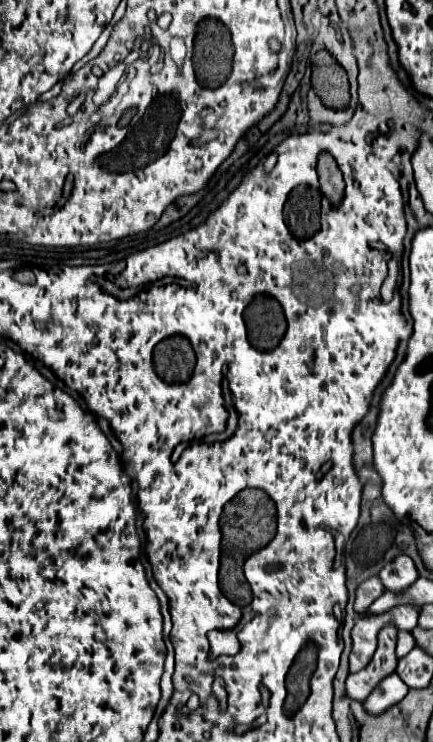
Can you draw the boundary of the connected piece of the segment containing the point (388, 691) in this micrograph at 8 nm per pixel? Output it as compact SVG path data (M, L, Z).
M389 674L385 680L379 682L379 686L363 700L363 708L367 714L379 716L383 714L387 708L395 706L397 702L401 702L407 696L409 688L407 684L397 676L397 674Z

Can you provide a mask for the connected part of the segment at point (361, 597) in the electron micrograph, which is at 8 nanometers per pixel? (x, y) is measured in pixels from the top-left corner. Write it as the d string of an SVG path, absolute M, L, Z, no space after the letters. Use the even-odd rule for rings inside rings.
M377 576L365 580L363 584L359 584L357 588L357 598L355 598L355 612L357 614L365 614L369 610L369 606L373 604L373 600L377 600L383 594L383 584Z

